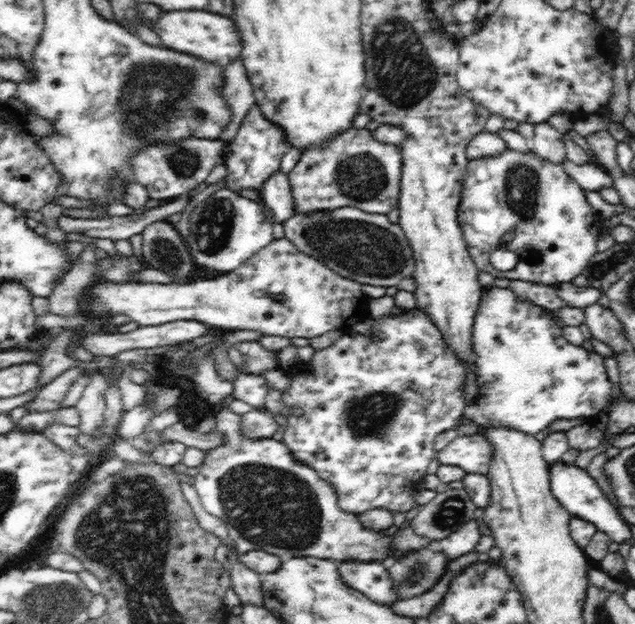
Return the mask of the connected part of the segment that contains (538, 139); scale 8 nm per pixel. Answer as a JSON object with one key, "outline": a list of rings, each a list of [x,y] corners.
{"outline":[[[548,122],[534,124],[534,135],[530,140],[531,150],[541,158],[555,164],[566,161],[566,144],[562,140],[562,133],[558,132]]]}

